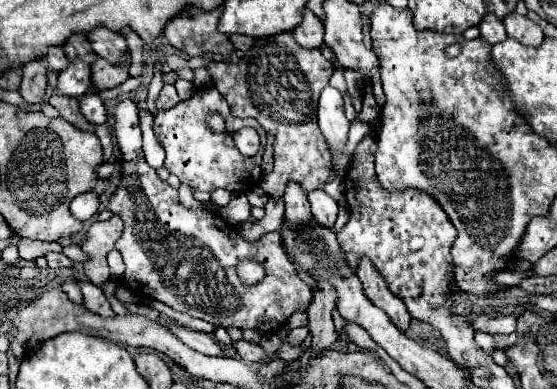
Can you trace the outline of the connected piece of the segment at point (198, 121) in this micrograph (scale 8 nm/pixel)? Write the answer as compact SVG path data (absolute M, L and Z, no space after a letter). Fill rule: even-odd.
M213 85L199 89L193 97L189 97L187 101L179 101L175 107L167 109L167 111L159 111L155 115L155 123L153 123L153 131L159 139L159 143L165 147L167 151L167 159L165 159L165 169L179 177L179 181L183 185L189 185L193 191L215 191L215 189L227 189L231 193L249 193L253 191L261 177L261 155L263 155L263 147L265 147L265 129L251 117L233 117L231 109L225 101L225 97L221 97L221 93L217 93L217 89L213 89ZM207 111L217 111L223 115L225 125L227 125L227 133L233 133L241 127L253 127L259 137L261 137L261 147L253 157L245 157L239 153L239 149L235 147L231 135L219 135L219 133L211 133L211 129L207 129L205 125L205 115Z

